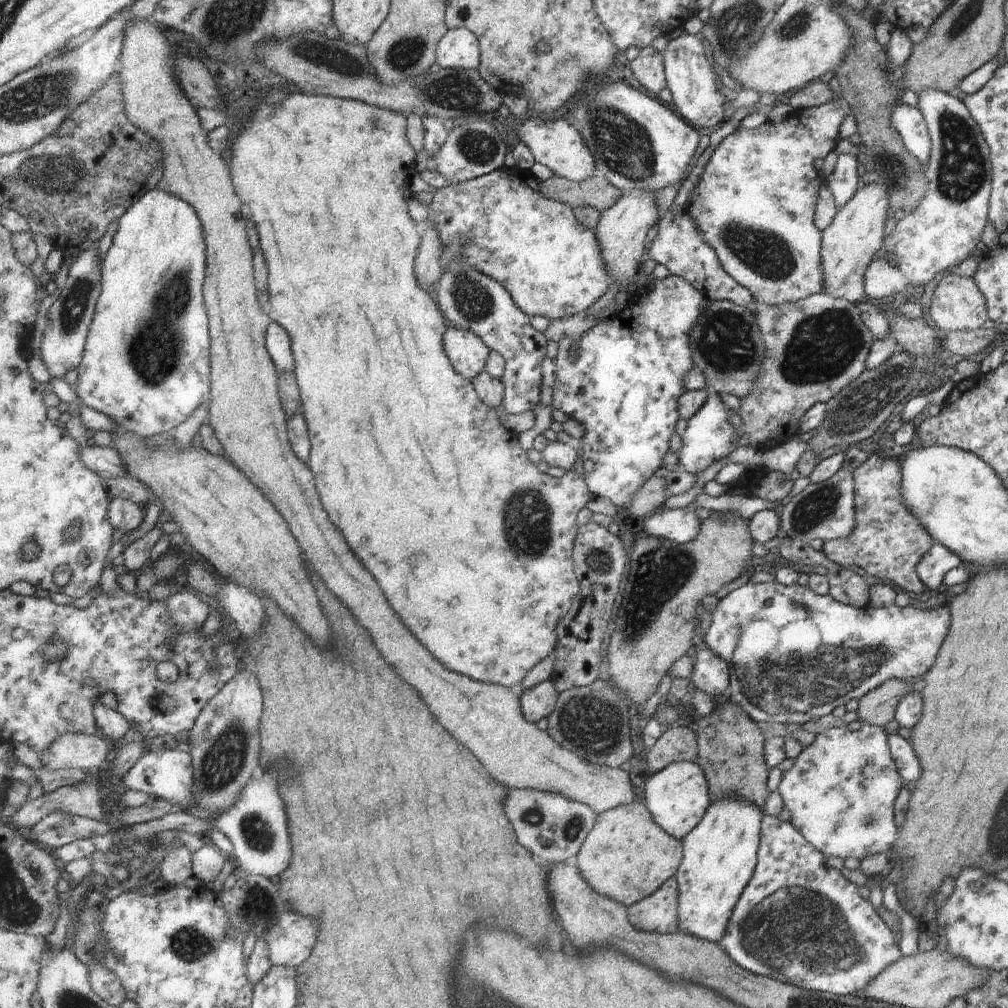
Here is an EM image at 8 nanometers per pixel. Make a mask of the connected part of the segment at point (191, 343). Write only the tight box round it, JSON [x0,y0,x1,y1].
[77,190,213,438]

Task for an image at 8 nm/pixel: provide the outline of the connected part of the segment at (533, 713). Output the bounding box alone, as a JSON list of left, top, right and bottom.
[520,680,559,723]

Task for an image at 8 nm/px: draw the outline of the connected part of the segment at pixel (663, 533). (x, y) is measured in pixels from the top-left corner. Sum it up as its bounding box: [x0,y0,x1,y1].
[645,508,701,544]

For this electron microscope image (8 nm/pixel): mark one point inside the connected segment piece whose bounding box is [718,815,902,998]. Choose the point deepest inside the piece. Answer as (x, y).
(797, 921)

